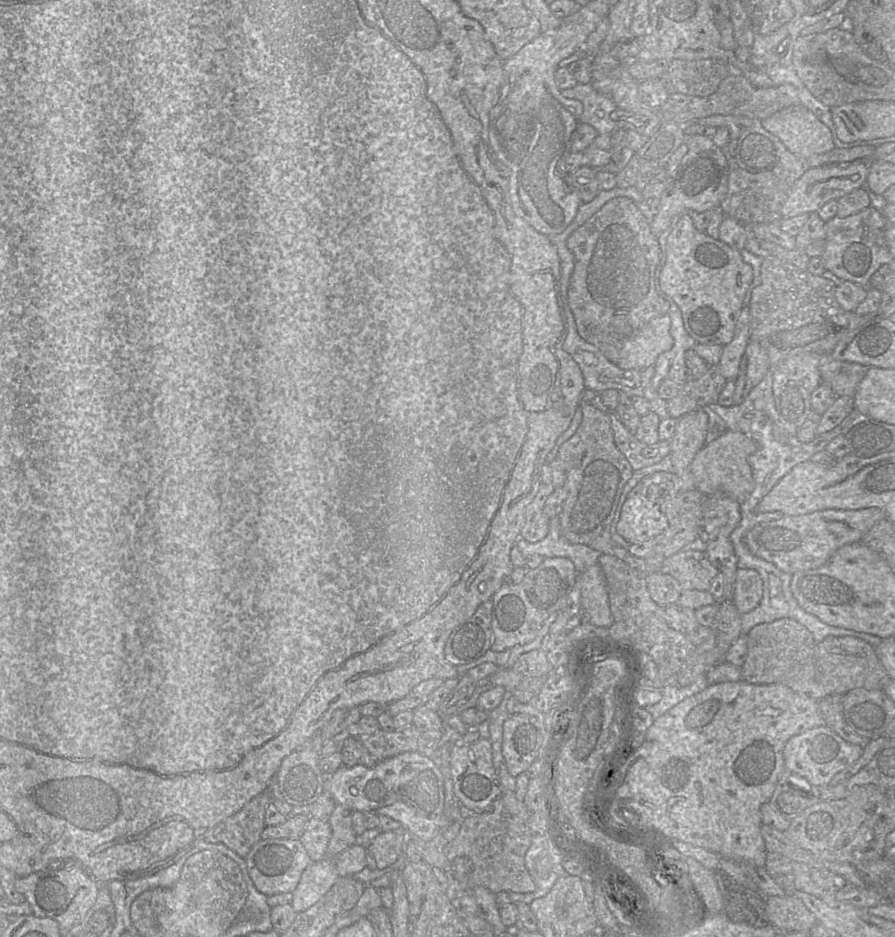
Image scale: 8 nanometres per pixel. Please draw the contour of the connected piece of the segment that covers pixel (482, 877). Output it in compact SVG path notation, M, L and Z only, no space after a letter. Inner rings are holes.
M502 789L498 798L487 807L487 810L462 821L461 829L449 849L442 850L446 855L446 865L442 870L448 880L445 894L456 910L460 907L464 891L469 888L474 889L481 886L494 894L499 892L531 893L535 890L535 883L529 875L524 861L533 836L529 826L529 816L529 810L523 801L516 798L515 791Z

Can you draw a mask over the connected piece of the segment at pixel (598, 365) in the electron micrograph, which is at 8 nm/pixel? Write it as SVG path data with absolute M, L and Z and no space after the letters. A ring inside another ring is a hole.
M565 303L564 310L568 334L563 348L579 365L586 389L598 392L617 389L629 395L643 396L641 370L621 369L610 361L596 346L579 335L573 313Z

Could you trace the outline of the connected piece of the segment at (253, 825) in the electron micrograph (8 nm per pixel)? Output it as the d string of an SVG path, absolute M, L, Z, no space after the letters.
M266 791L254 797L242 809L210 830L205 840L222 843L245 858L252 845L261 839L269 803L270 797Z

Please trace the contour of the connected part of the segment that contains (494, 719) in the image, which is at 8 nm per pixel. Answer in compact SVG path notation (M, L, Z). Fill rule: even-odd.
M505 691L500 705L488 713L489 740L492 745L493 765L495 770L498 770L501 763L504 763L502 754L503 725L504 722L514 714L513 707L516 702L516 698L509 691Z

